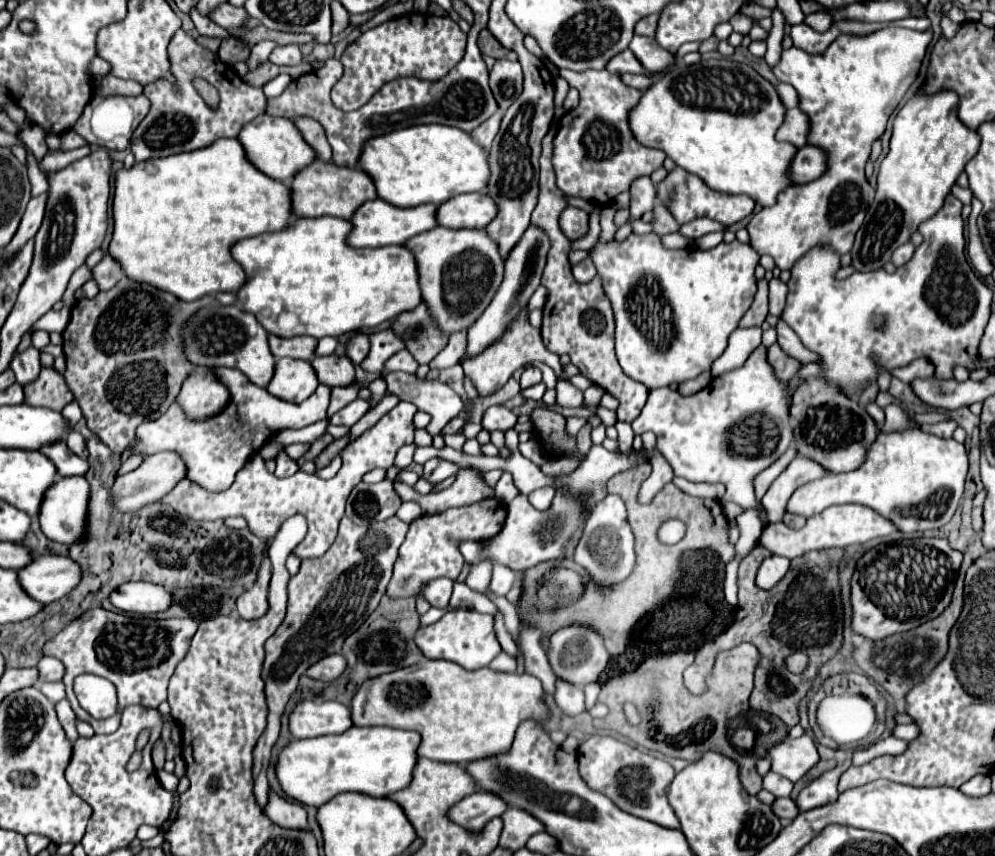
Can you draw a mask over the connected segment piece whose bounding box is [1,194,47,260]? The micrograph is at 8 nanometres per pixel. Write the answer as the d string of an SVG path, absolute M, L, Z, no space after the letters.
M41 194L37 198L31 198L27 204L27 210L23 214L23 220L19 224L19 232L15 234L15 240L11 240L11 244L1 252L1 258L7 260L11 258L29 238L35 236L35 232L41 226L43 214L45 214L45 204L47 204L47 194Z

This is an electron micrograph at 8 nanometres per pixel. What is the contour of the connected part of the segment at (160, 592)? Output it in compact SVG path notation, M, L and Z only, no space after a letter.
M125 582L109 594L109 602L121 612L155 614L171 604L171 592L151 582Z

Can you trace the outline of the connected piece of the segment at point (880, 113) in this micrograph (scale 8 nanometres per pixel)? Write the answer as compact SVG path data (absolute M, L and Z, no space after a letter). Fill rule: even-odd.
M883 28L871 36L839 36L823 54L811 56L799 48L783 50L779 64L773 74L779 82L791 84L799 94L799 108L809 118L807 144L821 148L827 154L827 170L821 178L807 184L791 184L777 196L777 204L757 212L747 230L751 236L751 246L757 254L773 256L781 270L791 270L795 260L799 260L807 250L819 242L831 244L839 254L845 254L853 246L855 232L865 220L865 212L873 202L875 190L865 178L865 164L871 154L871 144L883 136L885 126L909 86L915 82L925 50L933 38L932 30L924 32L907 28Z

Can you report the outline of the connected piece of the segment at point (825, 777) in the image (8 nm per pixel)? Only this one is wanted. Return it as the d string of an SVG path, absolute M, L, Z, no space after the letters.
M843 762L839 766L835 766L833 770L829 772L823 772L819 778L815 778L809 786L805 786L799 796L795 798L797 802L797 808L803 812L803 810L811 810L811 808L817 808L817 806L823 806L823 804L831 804L837 800L839 792L837 792L837 782L841 778L841 774L851 766L851 762Z

